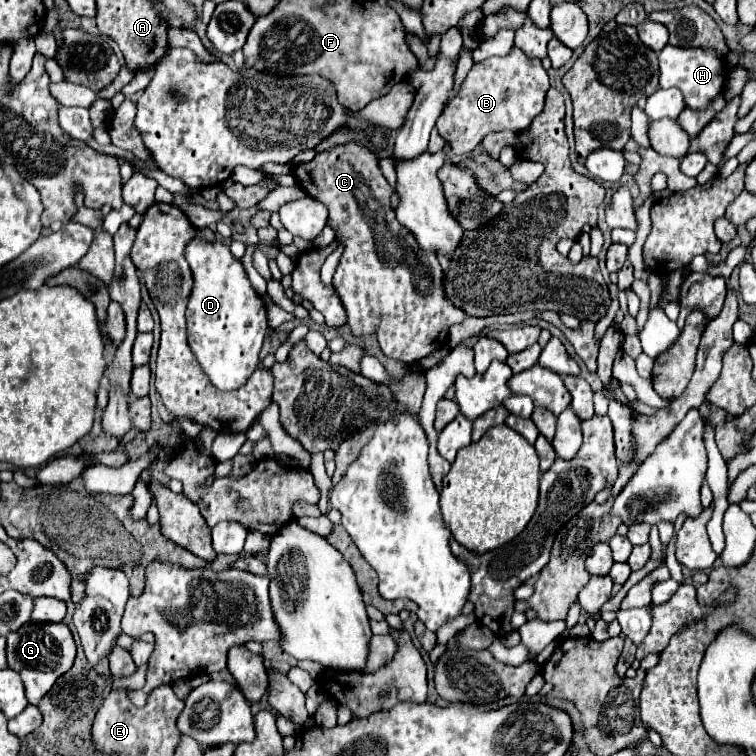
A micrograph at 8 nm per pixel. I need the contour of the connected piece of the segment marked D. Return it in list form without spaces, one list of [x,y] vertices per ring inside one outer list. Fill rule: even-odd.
[[[193,237],[189,245],[185,245],[185,259],[193,271],[193,289],[187,303],[189,347],[216,388],[222,391],[239,389],[255,371],[259,363],[259,351],[267,333],[267,309],[263,297],[249,283],[241,261],[235,259],[229,247],[219,239],[207,241],[203,237]]]

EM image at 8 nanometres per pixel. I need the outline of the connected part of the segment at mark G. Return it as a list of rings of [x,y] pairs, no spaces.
[[[33,623],[19,627],[7,635],[7,667],[21,675],[25,683],[25,695],[31,705],[37,705],[41,697],[55,685],[55,681],[71,669],[75,661],[75,643],[65,623]]]

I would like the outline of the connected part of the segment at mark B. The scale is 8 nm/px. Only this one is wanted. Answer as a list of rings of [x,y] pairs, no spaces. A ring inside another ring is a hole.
[[[513,47],[505,57],[489,57],[473,65],[459,93],[437,119],[437,131],[451,145],[455,155],[469,155],[491,131],[527,129],[533,117],[543,111],[547,89],[549,77],[541,67],[541,61],[529,59],[521,49]]]

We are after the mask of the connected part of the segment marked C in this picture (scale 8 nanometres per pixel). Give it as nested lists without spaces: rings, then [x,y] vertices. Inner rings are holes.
[[[349,143],[343,147],[335,147],[329,153],[319,153],[313,161],[299,165],[293,175],[307,195],[315,197],[327,207],[329,213],[327,225],[333,227],[337,237],[341,237],[345,243],[345,253],[333,275],[333,287],[341,297],[341,303],[347,314],[347,324],[353,335],[375,333],[383,355],[397,359],[401,363],[415,363],[425,355],[429,355],[431,351],[443,347],[447,343],[449,327],[461,323],[467,315],[445,299],[443,271],[435,253],[419,249],[411,231],[405,229],[395,219],[395,211],[391,209],[389,203],[393,189],[389,187],[379,169],[377,155],[369,147],[363,147],[359,143]]]

